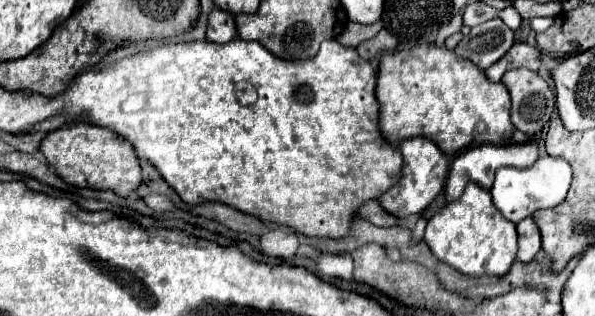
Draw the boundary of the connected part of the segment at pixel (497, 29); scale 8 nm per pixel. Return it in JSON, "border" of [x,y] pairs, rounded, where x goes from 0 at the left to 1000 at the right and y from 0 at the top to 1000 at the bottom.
{"border":[[[822,60],[788,98],[768,149],[765,168],[775,187],[795,193],[805,218],[818,218],[832,193],[839,193],[855,149],[866,136],[866,104],[839,60]]]}

